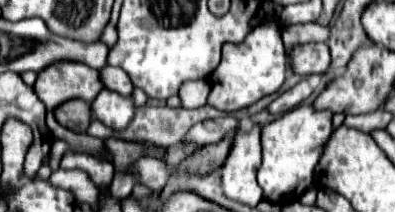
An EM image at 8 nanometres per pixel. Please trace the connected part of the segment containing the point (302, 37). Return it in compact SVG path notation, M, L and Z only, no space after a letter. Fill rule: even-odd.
M312 23L306 25L290 25L282 29L282 39L286 51L292 51L294 45L304 45L304 43L324 42L328 39L330 29L328 27L314 27Z

